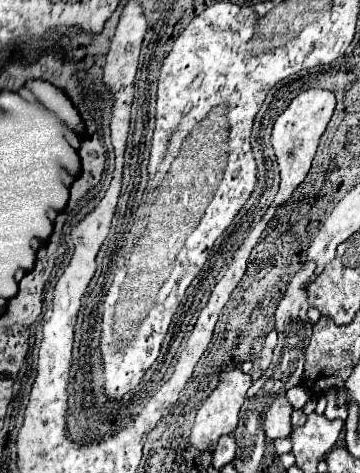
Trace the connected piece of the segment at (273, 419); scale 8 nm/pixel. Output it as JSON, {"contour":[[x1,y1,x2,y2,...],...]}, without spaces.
{"contour":[[278,397,266,417,264,417,264,431,268,439,278,439,278,437,288,437,292,427,290,427,290,415,292,415,292,405,288,403,286,397]]}

